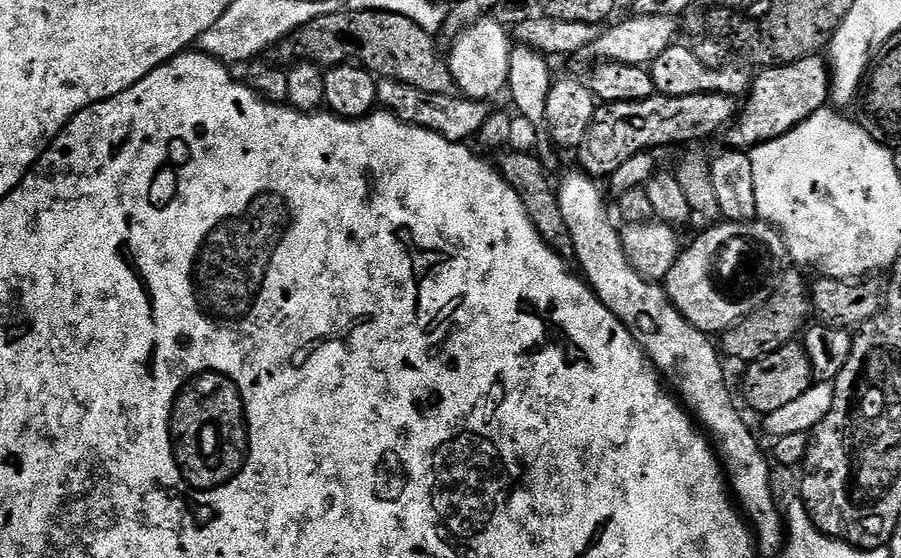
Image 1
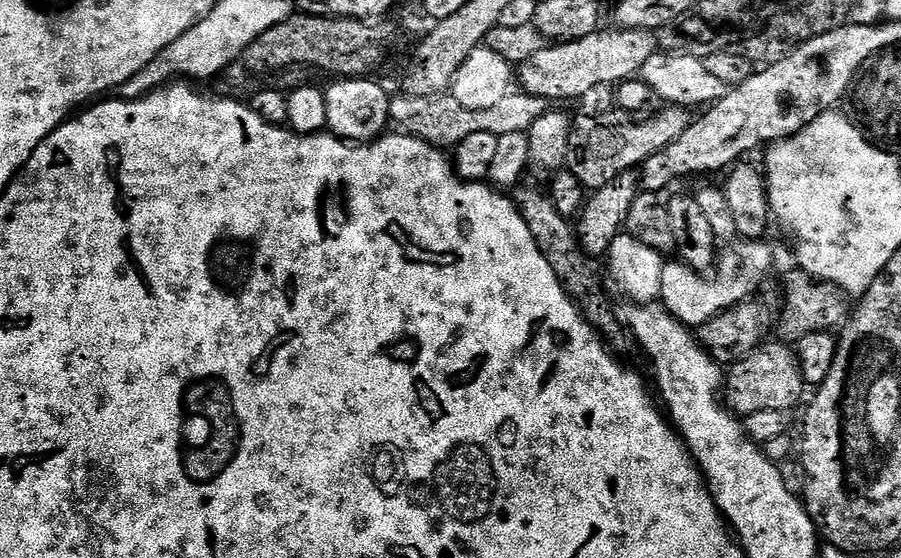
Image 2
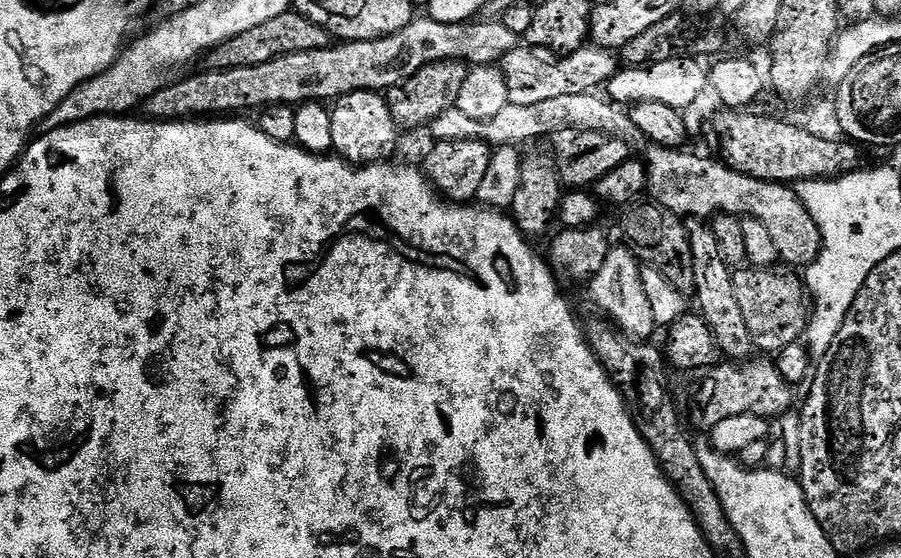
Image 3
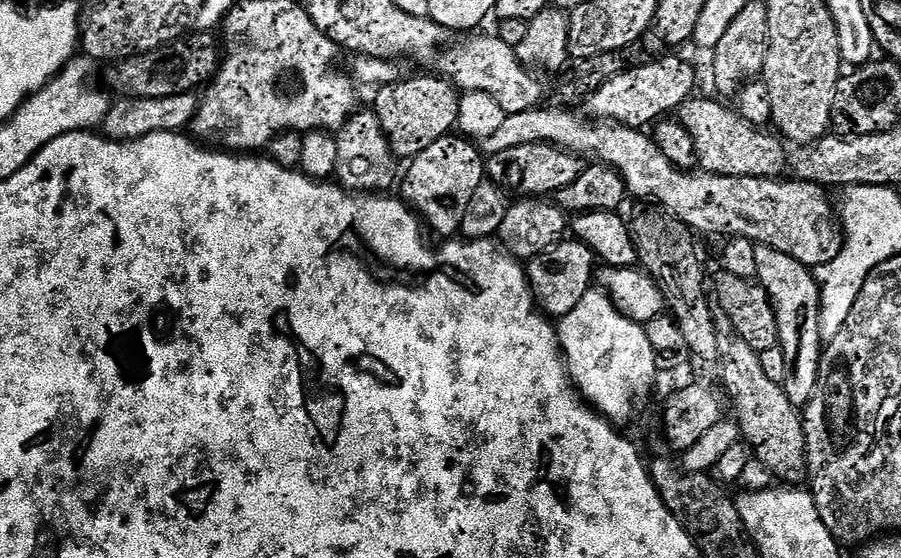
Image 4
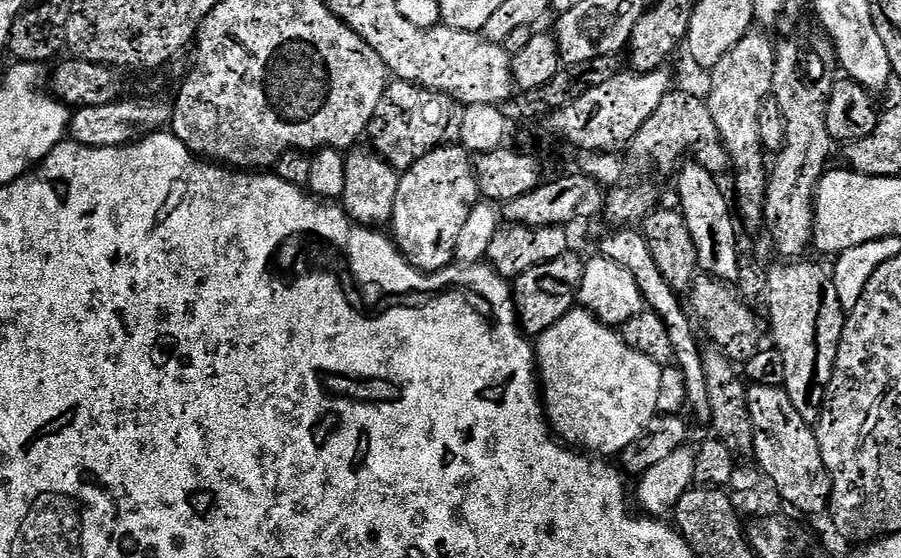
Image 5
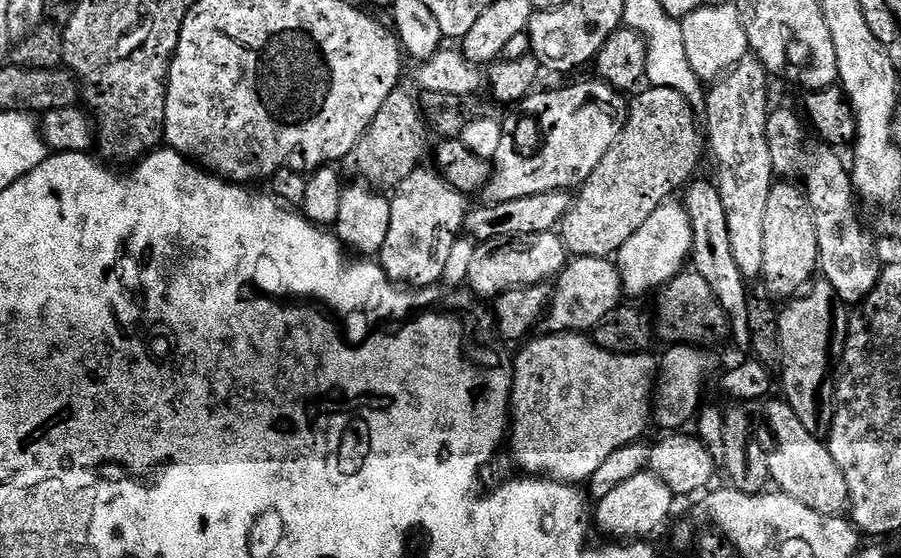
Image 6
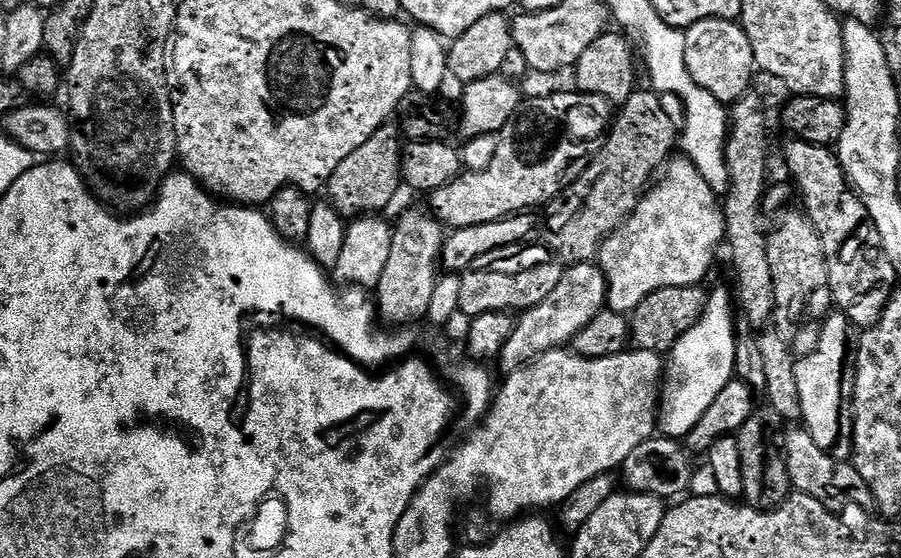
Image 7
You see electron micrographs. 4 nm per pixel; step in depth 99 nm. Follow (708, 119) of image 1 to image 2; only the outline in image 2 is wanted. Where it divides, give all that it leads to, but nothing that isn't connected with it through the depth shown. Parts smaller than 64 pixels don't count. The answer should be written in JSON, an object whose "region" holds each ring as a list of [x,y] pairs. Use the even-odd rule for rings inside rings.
{"region":[[[675,106],[661,107],[657,115],[647,118],[619,110],[611,111],[601,116],[577,115],[572,121],[567,167],[588,190],[606,186],[606,182],[614,182],[618,174],[639,169],[646,158],[650,158],[650,154],[662,150],[662,146],[670,146],[670,142],[687,130],[694,119],[689,109]]]}

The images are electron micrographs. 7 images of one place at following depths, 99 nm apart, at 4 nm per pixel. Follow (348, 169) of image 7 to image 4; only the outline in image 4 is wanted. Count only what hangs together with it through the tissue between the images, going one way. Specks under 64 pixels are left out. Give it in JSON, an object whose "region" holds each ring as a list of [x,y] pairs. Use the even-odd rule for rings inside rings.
{"region":[[[439,75],[401,78],[396,84],[385,84],[376,96],[374,111],[396,158],[422,154],[426,146],[434,146],[438,138],[449,135],[457,127],[461,93],[451,80]]]}

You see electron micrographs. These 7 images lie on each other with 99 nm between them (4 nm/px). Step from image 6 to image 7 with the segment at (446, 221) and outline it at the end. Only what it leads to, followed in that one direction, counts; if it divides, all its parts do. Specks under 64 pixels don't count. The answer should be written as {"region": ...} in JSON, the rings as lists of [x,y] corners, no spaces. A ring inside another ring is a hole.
{"region":[[[412,210],[406,213],[393,229],[389,261],[382,270],[376,289],[376,307],[379,317],[392,326],[405,325],[425,317],[438,279],[437,268],[443,253],[443,225],[429,213]]]}

